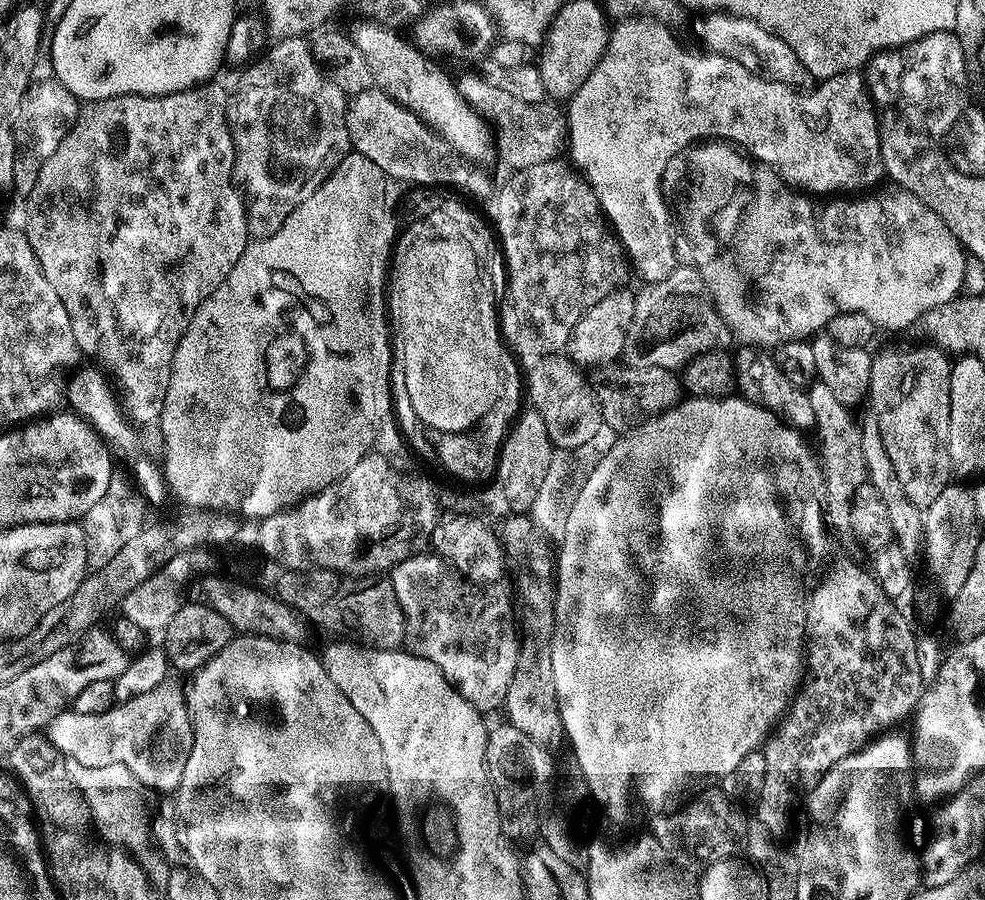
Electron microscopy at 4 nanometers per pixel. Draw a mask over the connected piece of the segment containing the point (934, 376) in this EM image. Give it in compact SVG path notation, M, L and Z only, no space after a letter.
M934 346L914 348L910 352L884 352L872 361L867 403L872 403L871 419L878 422L882 443L890 456L907 498L914 506L925 509L946 490L953 479L950 450L946 450L946 434L950 430L950 374L953 361Z

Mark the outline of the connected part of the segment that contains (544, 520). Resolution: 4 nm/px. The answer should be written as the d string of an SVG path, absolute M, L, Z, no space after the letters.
M601 422L597 433L585 445L560 448L553 451L545 481L542 482L538 498L534 500L534 506L528 513L533 527L543 537L552 538L554 542L563 540L566 534L567 519L570 518L571 509L574 507L580 491L582 491L582 486L586 484L586 480L593 473L598 462L614 448L619 437L619 433L616 433L612 426L606 426Z

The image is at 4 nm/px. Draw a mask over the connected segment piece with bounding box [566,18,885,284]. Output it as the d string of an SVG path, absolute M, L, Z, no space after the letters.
M633 18L617 23L611 29L608 37L608 48L604 57L594 66L590 78L582 82L579 90L573 94L566 104L566 119L568 121L567 135L570 137L570 148L572 144L572 156L575 167L579 169L585 180L592 185L596 191L598 202L602 206L612 231L620 237L620 243L624 245L624 251L630 261L631 267L641 276L644 284L653 284L662 278L666 278L677 267L678 261L674 253L673 241L668 238L668 224L670 228L670 210L666 205L663 193L660 190L660 179L664 177L666 162L674 158L676 152L681 152L697 142L707 141L709 138L723 140L751 156L753 160L764 164L767 168L774 169L787 184L791 184L797 190L812 192L824 192L820 194L852 194L857 190L867 189L869 186L876 186L881 183L885 175L884 165L880 162L879 129L875 119L872 101L868 98L867 89L864 86L864 79L859 71L843 72L837 76L831 76L829 80L822 80L811 90L797 90L788 88L785 84L779 84L773 80L764 80L761 76L746 70L746 66L738 66L725 56L715 54L703 54L699 56L696 52L687 52L674 37L669 29L658 22L647 18Z

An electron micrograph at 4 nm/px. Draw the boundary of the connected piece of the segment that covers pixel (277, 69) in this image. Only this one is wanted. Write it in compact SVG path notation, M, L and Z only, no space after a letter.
M291 36L285 40L277 40L271 45L273 48L265 54L261 60L256 60L240 77L236 80L236 89L229 91L226 96L226 132L232 135L232 172L230 168L230 180L236 183L236 188L240 191L239 199L242 201L242 213L246 232L253 241L264 240L270 234L274 234L282 226L282 222L286 222L288 215L298 206L302 206L302 202L306 202L306 198L310 198L310 194L314 194L314 190L318 190L318 186L322 186L322 182L327 176L330 176L338 166L338 162L346 155L350 148L348 139L348 127L344 124L344 114L346 111L346 96L338 90L338 86L334 86L334 82L330 82L327 75L317 64L316 59L312 57L310 44L304 36Z

